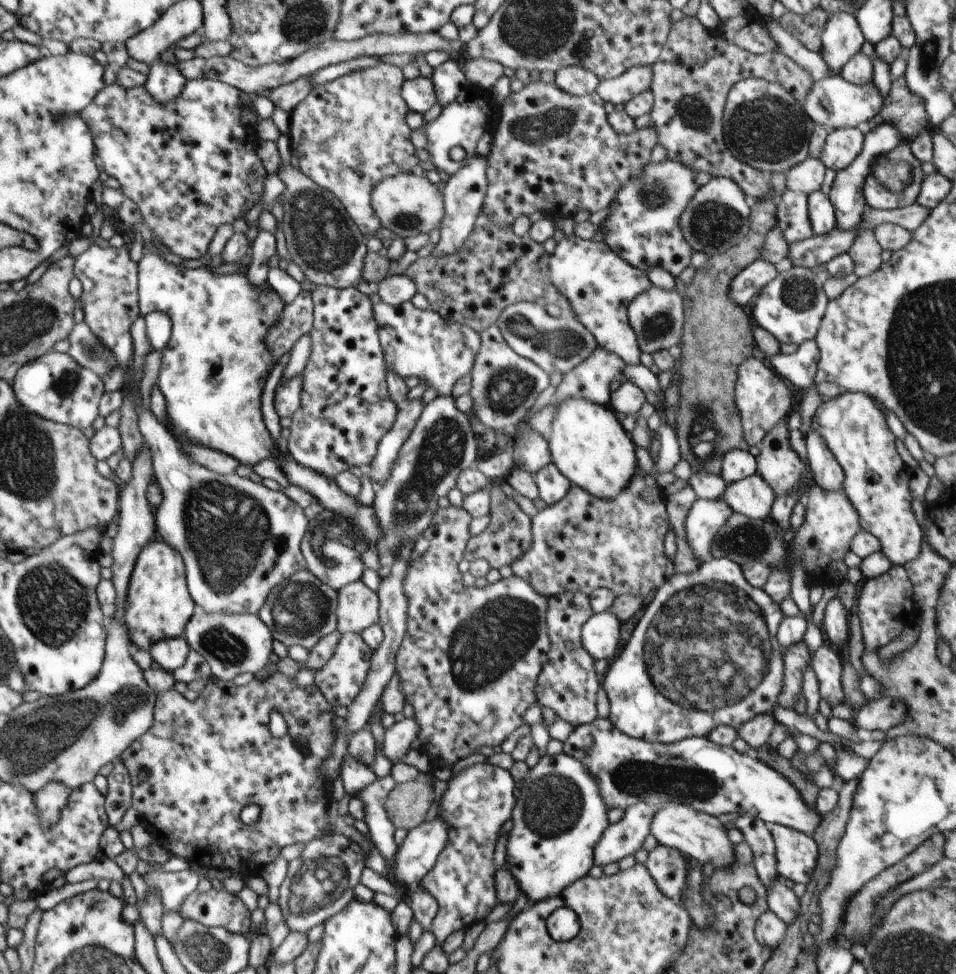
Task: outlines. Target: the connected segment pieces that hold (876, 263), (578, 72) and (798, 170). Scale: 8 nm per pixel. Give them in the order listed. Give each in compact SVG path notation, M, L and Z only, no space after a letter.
M872 228L860 230L854 244L847 250L855 264L855 275L865 277L878 270L883 263L880 257L882 251L883 248L878 244Z
M570 65L555 72L555 85L577 97L594 93L599 82L599 78L593 72L578 65Z
M806 157L800 164L786 172L787 189L805 195L820 191L826 166L820 158Z

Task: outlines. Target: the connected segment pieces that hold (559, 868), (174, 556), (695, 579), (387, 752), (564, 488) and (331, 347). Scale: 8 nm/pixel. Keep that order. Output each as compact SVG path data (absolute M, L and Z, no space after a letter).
M564 752L543 756L530 768L519 788L520 795L511 814L513 826L507 834L504 868L516 879L520 892L527 896L530 903L535 903L560 896L566 887L588 875L588 871L594 865L594 847L611 823L608 818L610 808L606 806L598 783L593 779L588 767Z
M158 537L143 549L144 556L140 556L140 564L136 564L136 576L131 576L132 608L128 608L127 629L136 636L133 646L149 651L159 640L184 636L195 608L187 587L183 556L178 550Z
M718 557L713 558L712 560L704 561L695 571L689 573L674 573L668 580L665 580L665 583L659 589L656 589L656 594L654 599L649 603L647 608L644 610L644 615L640 618L638 624L636 624L635 629L627 641L627 643L623 646L622 652L614 658L614 662L609 664L608 672L605 674L604 680L601 682L602 688L606 691L607 697L610 702L610 715L608 717L609 721L620 731L626 733L628 736L634 737L635 739L644 739L647 741L651 741L652 743L664 743L664 744L672 744L677 743L678 741L692 738L692 737L706 737L719 725L724 724L726 726L731 726L735 728L738 732L739 728L749 720L752 720L755 716L758 715L772 715L774 712L774 708L778 706L779 696L782 692L783 687L783 678L784 678L784 661L783 661L783 653L784 650L780 646L780 643L777 639L777 630L782 622L782 619L787 617L797 617L801 615L801 612L796 606L796 603L790 596L787 596L780 604L774 602L768 596L768 593L760 587L753 587L751 584L748 584L748 581L744 578L741 565L735 563L733 560L730 560L728 557Z
M414 717L395 722L389 729L385 729L383 755L398 762L399 758L410 750L410 743L414 742L419 730L420 725Z
M550 462L533 474L539 497L548 505L560 502L568 494L571 482Z
M317 285L316 288L311 291L311 297L313 300L313 327L309 332L311 336L311 355L309 361L304 367L303 385L301 392L300 408L294 412L292 424L290 427L290 436L288 438L288 450L289 456L300 465L308 467L313 471L319 472L322 476L328 478L336 478L341 472L348 471L348 468L352 466L364 466L368 464L371 466L371 462L374 460L377 448L379 446L380 439L392 428L395 423L397 415L397 406L392 402L387 392L386 373L387 366L383 357L383 348L380 344L378 327L376 319L374 318L373 304L370 302L370 297L354 287L347 289L339 289L328 285Z

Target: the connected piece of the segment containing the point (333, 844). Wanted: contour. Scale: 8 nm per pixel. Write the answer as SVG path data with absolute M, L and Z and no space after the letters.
M323 835L305 843L300 857L288 862L287 876L279 888L278 904L290 932L307 933L343 911L355 899L353 890L361 882L364 862L364 849L346 835Z

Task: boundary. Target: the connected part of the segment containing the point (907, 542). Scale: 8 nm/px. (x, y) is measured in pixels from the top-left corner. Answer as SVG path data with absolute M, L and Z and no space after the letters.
M845 391L823 402L815 410L811 430L825 440L842 467L842 490L855 506L862 530L878 538L881 550L893 565L903 566L918 558L924 530L912 508L911 470L896 451L897 436L889 429L884 411L879 406L867 394Z

